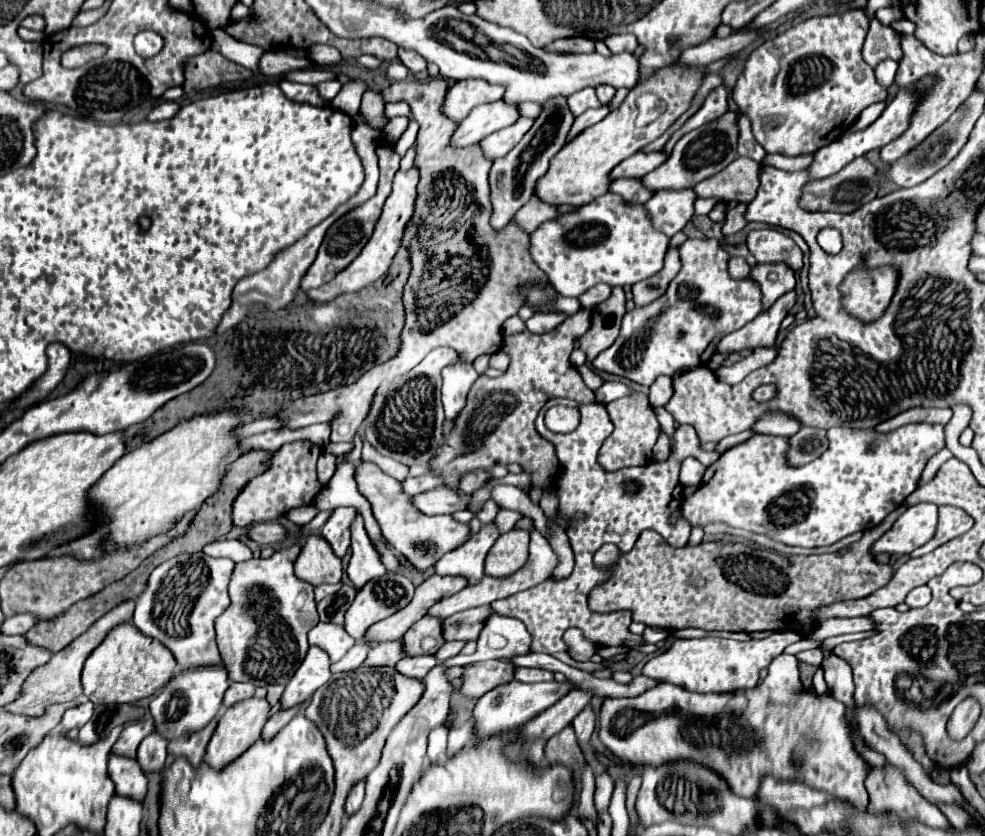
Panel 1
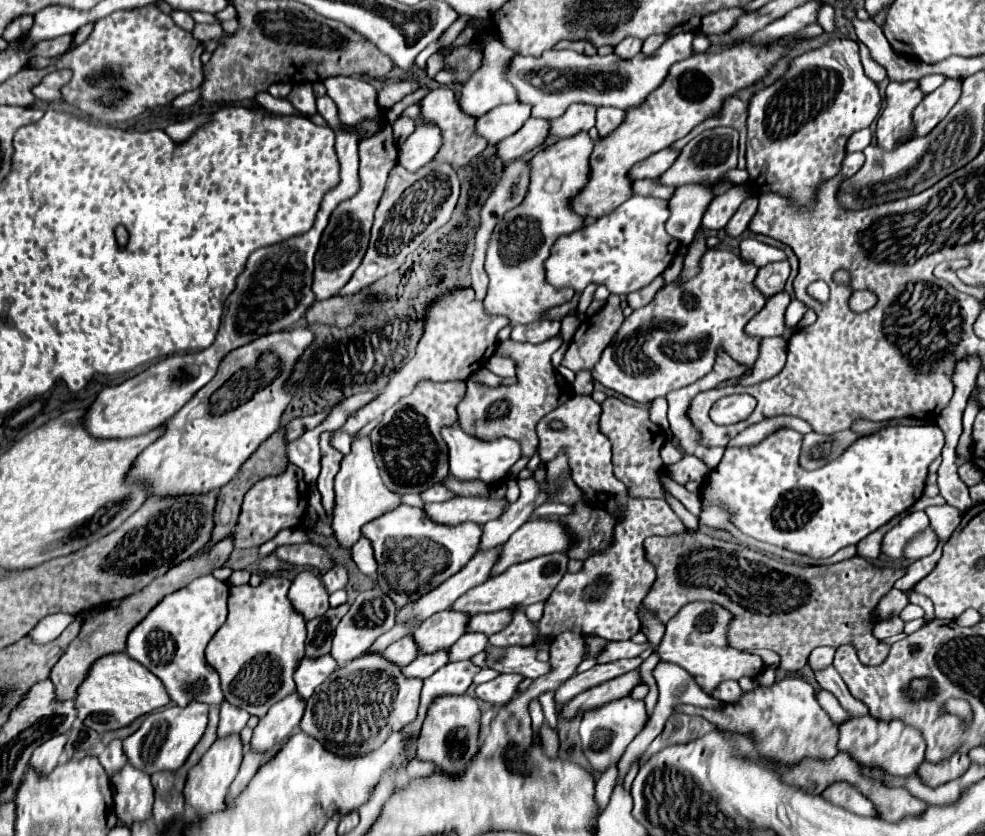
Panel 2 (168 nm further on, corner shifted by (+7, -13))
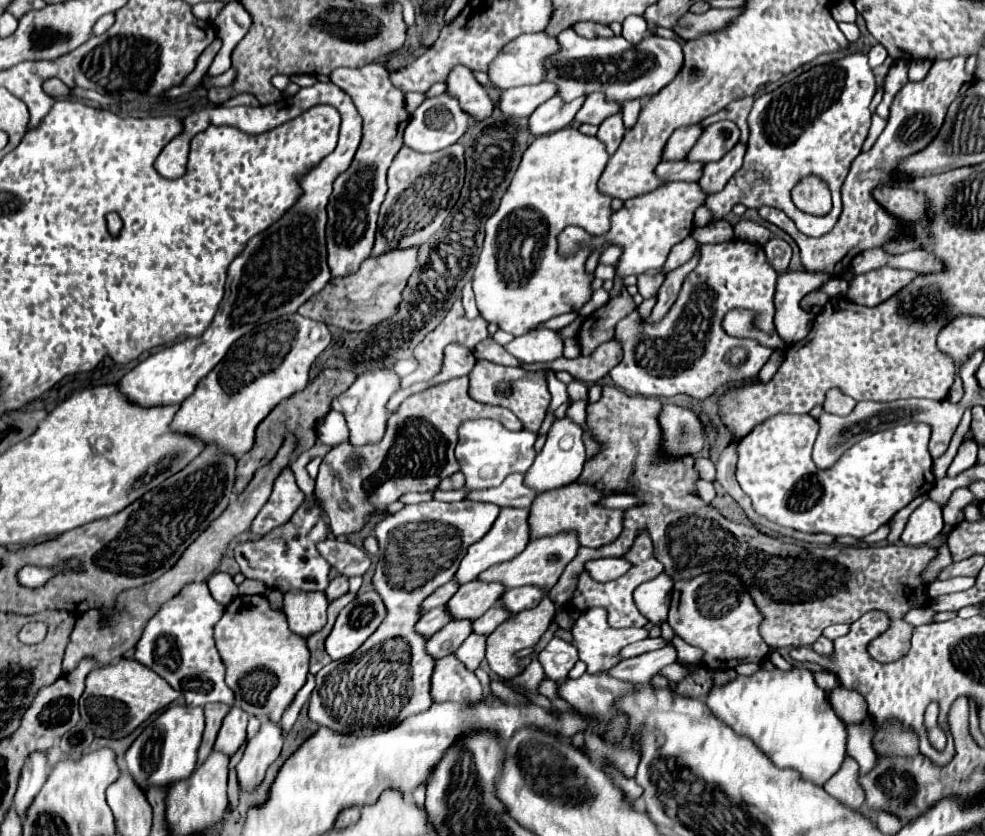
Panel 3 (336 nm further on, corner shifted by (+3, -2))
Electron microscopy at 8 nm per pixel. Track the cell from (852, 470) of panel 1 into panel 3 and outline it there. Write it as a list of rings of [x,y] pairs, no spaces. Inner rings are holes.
[[[777,413],[759,423],[737,443],[737,483],[751,497],[753,509],[777,525],[805,533],[829,533],[833,537],[867,537],[881,525],[889,523],[899,509],[903,509],[915,497],[929,493],[929,489],[935,485],[933,459],[927,449],[931,425],[927,423],[907,423],[877,431],[847,449],[847,453],[843,453],[829,469],[815,467],[811,459],[817,429],[817,421],[809,414]]]

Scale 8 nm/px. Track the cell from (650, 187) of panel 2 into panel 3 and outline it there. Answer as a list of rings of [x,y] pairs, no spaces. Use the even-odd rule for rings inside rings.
[[[661,161],[655,169],[655,175],[661,181],[697,181],[701,173],[699,163],[687,163],[687,161]]]

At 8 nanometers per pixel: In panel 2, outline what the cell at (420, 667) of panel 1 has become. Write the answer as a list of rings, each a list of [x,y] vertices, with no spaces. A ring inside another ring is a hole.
[[[437,650],[433,654],[419,654],[409,666],[403,668],[403,674],[409,678],[429,678],[433,672],[437,672],[441,666],[449,662],[447,650]]]

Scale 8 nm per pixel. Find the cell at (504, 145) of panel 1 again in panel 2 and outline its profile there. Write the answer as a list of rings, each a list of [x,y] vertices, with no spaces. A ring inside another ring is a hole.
[[[529,118],[527,124],[523,124],[519,132],[515,132],[515,136],[509,136],[507,140],[501,140],[497,144],[497,156],[501,156],[503,162],[507,162],[533,152],[549,138],[549,128],[551,124],[547,120]]]

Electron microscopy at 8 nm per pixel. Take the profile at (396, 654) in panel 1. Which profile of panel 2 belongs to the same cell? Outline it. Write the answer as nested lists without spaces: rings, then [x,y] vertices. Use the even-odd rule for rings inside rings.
[[[405,636],[397,642],[393,642],[385,652],[383,656],[391,662],[395,662],[397,666],[407,666],[411,664],[417,656],[419,656],[419,650],[417,650],[417,644],[413,640],[413,636]]]

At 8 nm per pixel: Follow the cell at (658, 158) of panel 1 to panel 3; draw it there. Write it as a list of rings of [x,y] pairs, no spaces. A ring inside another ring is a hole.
[[[689,125],[689,127],[679,127],[677,131],[673,131],[673,135],[669,137],[661,159],[663,161],[681,161],[687,157],[689,149],[695,145],[697,137],[701,135],[701,125]]]

